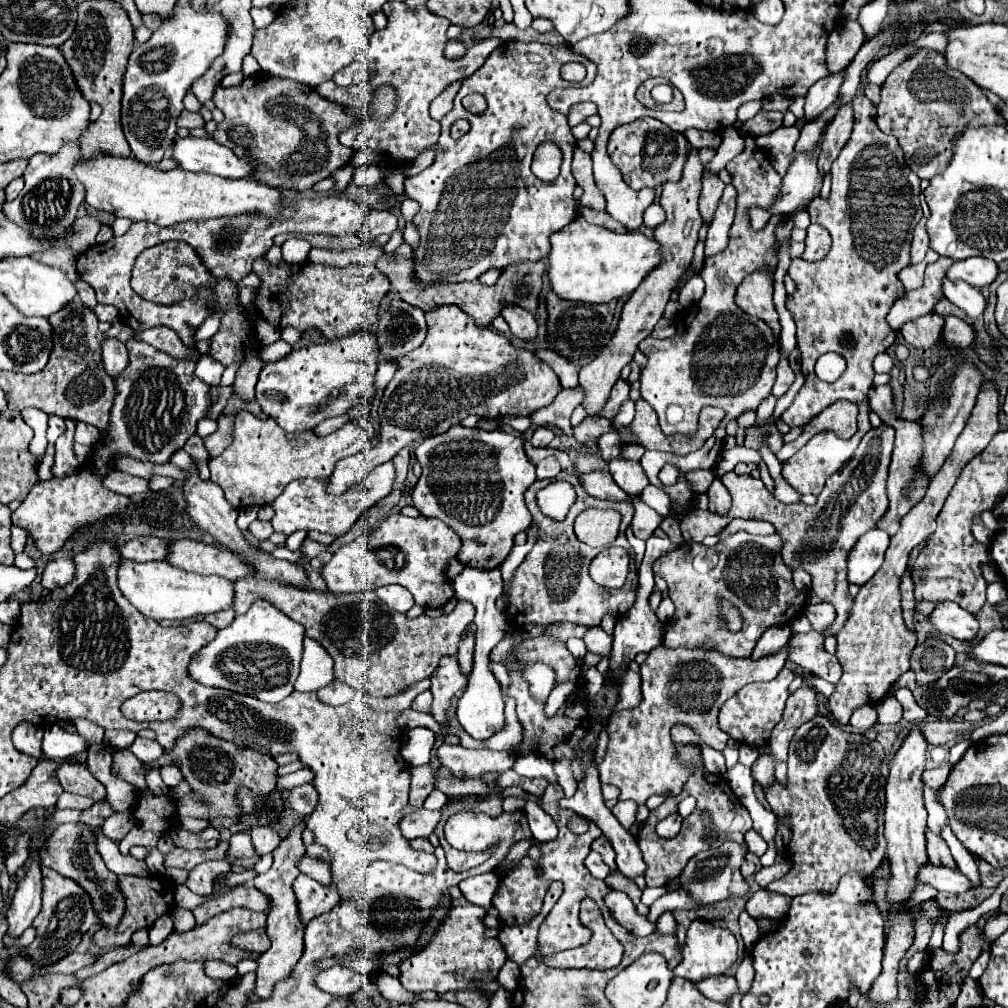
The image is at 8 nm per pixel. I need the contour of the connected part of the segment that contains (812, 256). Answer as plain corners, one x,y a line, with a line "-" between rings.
812,223
808,227
806,251
802,253
802,259
804,261
820,261
820,259
824,259
828,255
828,251
830,251
830,245
832,245
830,233
822,225

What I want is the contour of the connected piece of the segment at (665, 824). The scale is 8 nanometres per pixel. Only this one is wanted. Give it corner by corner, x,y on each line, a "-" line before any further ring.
672,813
672,815
668,815
666,819
660,821
658,835
662,835
662,837
676,837
678,831
680,831
680,825
682,825
682,815
680,813

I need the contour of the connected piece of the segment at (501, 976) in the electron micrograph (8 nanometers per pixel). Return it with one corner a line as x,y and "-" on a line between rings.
506,959
504,967
502,967
500,973
498,973
498,983
500,983
506,991
510,991
510,993
514,993
514,991
518,989
518,983
520,983
520,969
518,969
518,965
516,965
514,961

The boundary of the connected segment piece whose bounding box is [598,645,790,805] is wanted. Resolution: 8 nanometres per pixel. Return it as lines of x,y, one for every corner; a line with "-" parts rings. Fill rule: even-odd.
658,645
640,665
644,695
640,707
616,711
608,721
610,739
604,761
598,767
600,781
616,785
620,789
620,799
634,799
638,805
646,803
650,795
678,795
692,773
692,767
682,767
676,763
670,729
678,723
690,725
702,737
704,745
722,751
730,739
718,727
718,711
722,703
726,703
726,699
736,695
748,683
772,681
784,669
788,649
790,645
776,655
752,661
734,659
704,647
668,649

